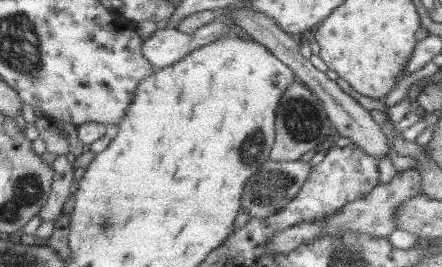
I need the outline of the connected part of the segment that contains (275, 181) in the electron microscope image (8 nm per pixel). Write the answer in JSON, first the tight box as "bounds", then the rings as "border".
{"bounds":[241,158,309,220],"border":[[[267,158],[245,183],[241,201],[242,211],[246,212],[249,218],[256,220],[268,219],[269,216],[276,215],[278,210],[284,208],[284,205],[288,204],[298,192],[309,173],[309,167],[308,162],[300,159],[278,162]]]}

